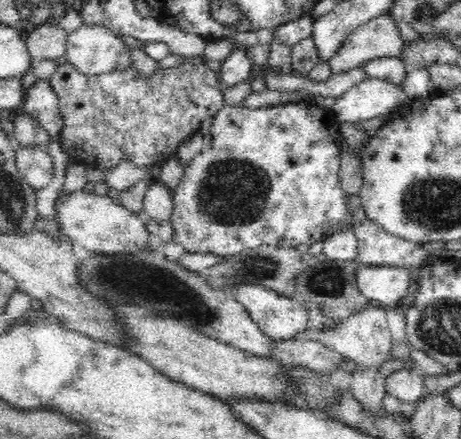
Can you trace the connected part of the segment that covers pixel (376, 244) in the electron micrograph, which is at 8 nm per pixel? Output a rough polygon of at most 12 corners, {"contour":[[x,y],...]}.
{"contour":[[367,218],[351,229],[361,266],[411,269],[426,247],[388,234]]}

